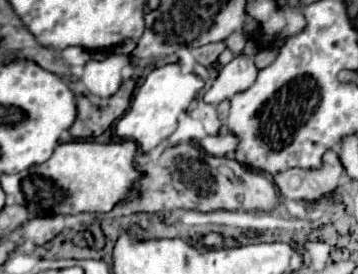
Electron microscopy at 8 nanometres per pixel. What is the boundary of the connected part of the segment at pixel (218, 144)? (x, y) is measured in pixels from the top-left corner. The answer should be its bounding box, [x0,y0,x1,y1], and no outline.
[197,134,237,156]

